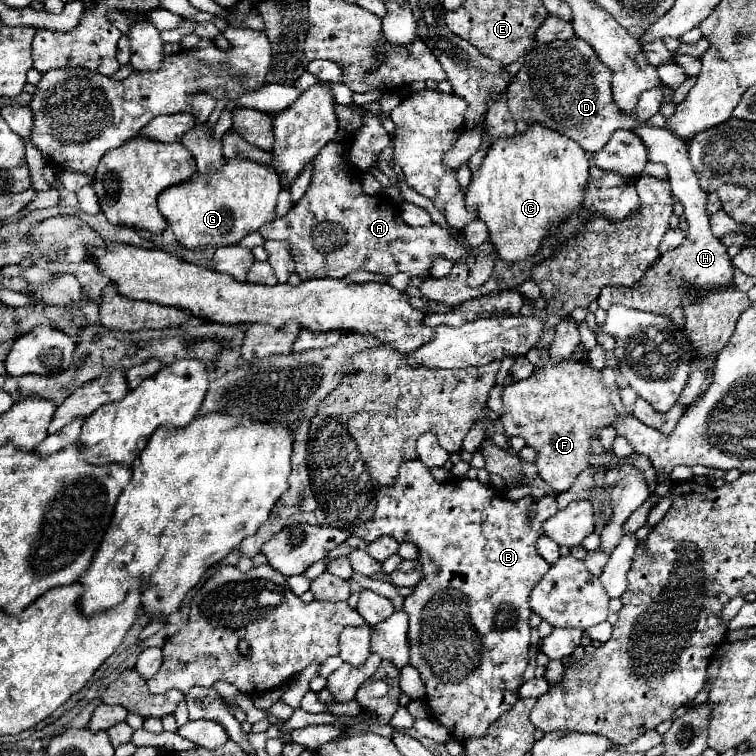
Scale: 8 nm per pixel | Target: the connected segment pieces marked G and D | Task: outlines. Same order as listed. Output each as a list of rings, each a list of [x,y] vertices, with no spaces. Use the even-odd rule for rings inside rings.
[[[226,160],[220,172],[208,176],[196,174],[192,182],[164,190],[158,196],[158,208],[182,248],[220,248],[238,244],[244,236],[274,220],[280,190],[280,178],[268,166],[250,160]]]
[[[574,38],[554,40],[550,44],[532,48],[526,54],[524,66],[510,82],[506,100],[520,134],[528,130],[530,122],[542,124],[550,130],[556,130],[558,134],[576,140],[586,152],[598,152],[606,146],[606,142],[618,128],[632,130],[632,126],[636,126],[638,122],[648,122],[650,116],[660,110],[662,86],[658,86],[658,90],[648,90],[642,94],[634,118],[630,118],[630,114],[622,114],[612,100],[610,70],[606,70],[606,66],[598,62],[598,56],[586,42]]]

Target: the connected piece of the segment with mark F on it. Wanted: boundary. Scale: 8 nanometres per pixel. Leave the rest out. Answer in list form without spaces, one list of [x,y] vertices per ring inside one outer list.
[[[564,358],[560,362],[547,359],[530,377],[525,380],[512,382],[510,386],[504,388],[502,392],[502,414],[500,422],[504,426],[506,436],[520,436],[526,440],[530,448],[536,450],[536,468],[538,476],[552,486],[556,494],[562,494],[570,490],[574,484],[576,476],[588,468],[590,464],[590,454],[592,454],[592,444],[590,440],[600,434],[600,428],[612,426],[618,418],[618,412],[612,406],[610,400],[610,390],[602,382],[602,372],[592,368],[588,360],[580,358]]]

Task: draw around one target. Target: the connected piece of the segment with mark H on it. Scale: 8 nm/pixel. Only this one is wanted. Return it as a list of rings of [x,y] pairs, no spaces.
[[[638,124],[634,128],[634,132],[646,144],[650,160],[662,162],[668,168],[672,194],[684,206],[684,218],[686,218],[690,228],[688,228],[686,240],[678,248],[662,254],[658,258],[658,262],[650,270],[646,270],[646,274],[634,286],[630,286],[630,288],[624,288],[624,286],[622,288],[620,286],[602,288],[602,292],[598,296],[598,306],[608,310],[610,304],[624,304],[628,308],[636,308],[636,310],[644,310],[644,312],[652,312],[652,314],[662,314],[662,316],[670,318],[675,326],[683,328],[685,318],[682,298],[680,298],[682,285],[690,284],[704,291],[714,288],[722,290],[722,288],[734,286],[734,266],[732,266],[730,256],[726,252],[728,248],[710,230],[710,214],[706,214],[708,194],[700,188],[698,176],[692,170],[686,142],[668,128],[652,128],[648,124]]]

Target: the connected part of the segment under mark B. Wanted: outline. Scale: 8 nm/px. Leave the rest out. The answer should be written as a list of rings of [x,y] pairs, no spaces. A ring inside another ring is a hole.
[[[410,460],[406,464],[402,464],[402,470],[398,474],[398,480],[394,482],[394,486],[384,486],[382,490],[378,490],[378,504],[376,504],[376,512],[374,518],[370,518],[364,526],[366,526],[366,542],[372,542],[380,536],[390,536],[394,538],[398,544],[402,542],[412,542],[418,548],[418,562],[422,566],[422,580],[418,582],[418,586],[414,586],[412,594],[408,598],[404,598],[404,612],[410,616],[410,630],[408,630],[408,640],[410,640],[410,666],[414,666],[420,676],[422,682],[426,684],[426,700],[428,706],[432,710],[432,714],[436,716],[436,720],[448,728],[448,732],[458,738],[460,742],[466,742],[470,736],[482,736],[486,734],[488,726],[492,722],[496,722],[506,710],[510,710],[516,700],[518,700],[518,688],[522,686],[522,674],[528,666],[528,650],[530,650],[530,592],[532,588],[542,580],[542,576],[550,570],[550,564],[538,554],[536,550],[536,540],[544,534],[542,532],[542,522],[548,520],[550,516],[554,516],[558,512],[558,504],[556,504],[556,496],[542,496],[540,500],[532,498],[532,496],[524,496],[516,502],[510,500],[502,500],[500,492],[494,490],[492,486],[486,486],[478,480],[470,480],[470,478],[450,478],[446,482],[436,482],[434,476],[430,474],[430,470],[426,466],[422,466],[422,462],[418,460]],[[536,504],[536,516],[528,518],[528,508]]]

